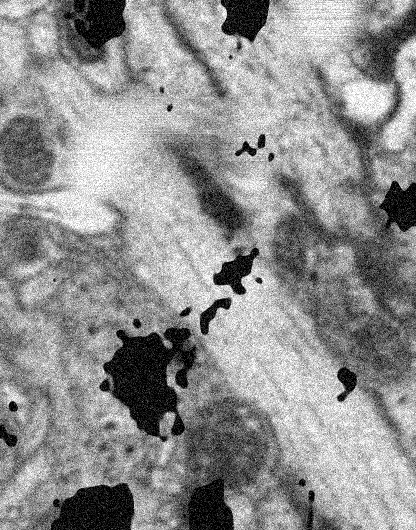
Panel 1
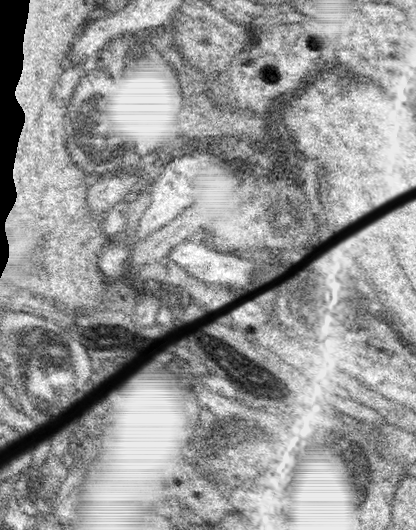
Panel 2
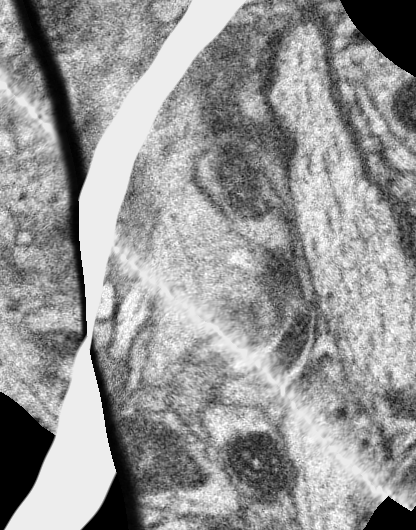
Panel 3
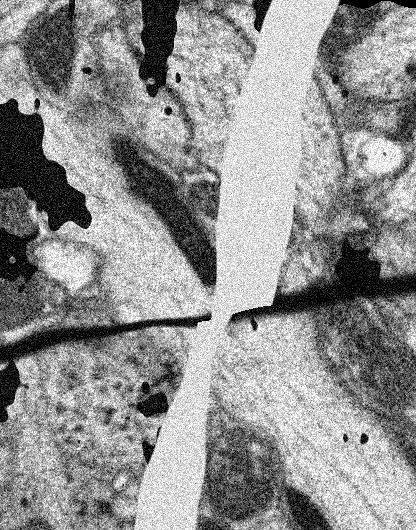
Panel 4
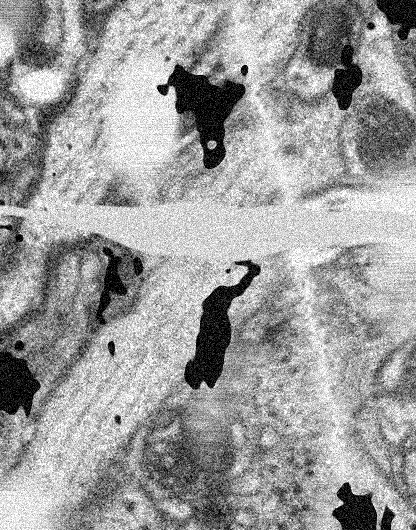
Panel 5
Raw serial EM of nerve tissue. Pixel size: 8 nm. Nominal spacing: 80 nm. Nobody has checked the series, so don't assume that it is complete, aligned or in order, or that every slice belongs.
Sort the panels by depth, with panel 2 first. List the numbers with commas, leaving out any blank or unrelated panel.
2, 3, 5, 1, 4

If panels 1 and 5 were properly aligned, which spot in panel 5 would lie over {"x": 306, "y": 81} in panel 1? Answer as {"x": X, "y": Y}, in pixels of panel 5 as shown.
{"x": 107, "y": 64}

